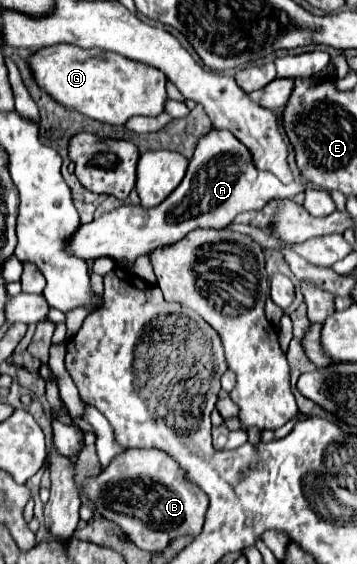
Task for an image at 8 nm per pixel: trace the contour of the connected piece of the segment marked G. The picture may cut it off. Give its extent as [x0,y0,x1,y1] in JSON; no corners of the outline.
[29,45,167,125]

